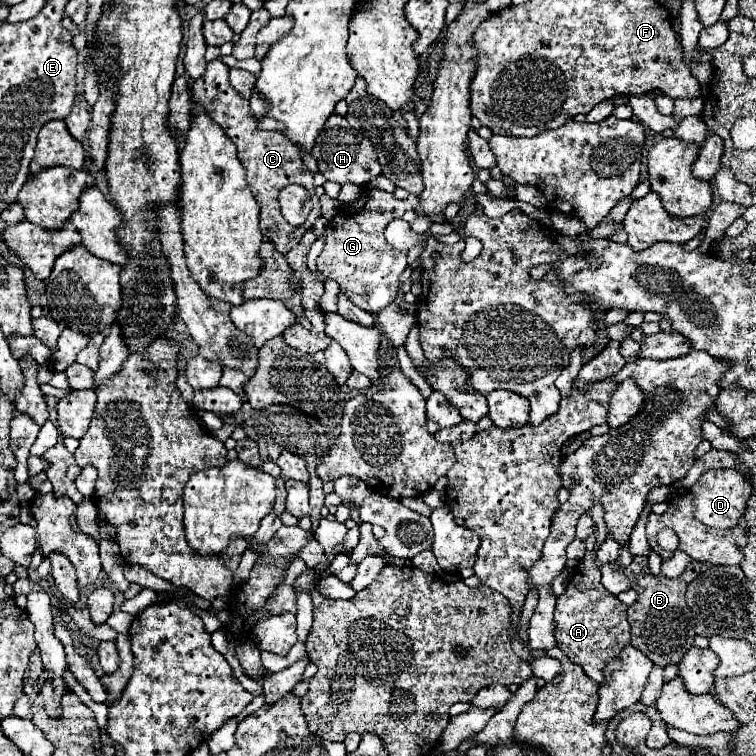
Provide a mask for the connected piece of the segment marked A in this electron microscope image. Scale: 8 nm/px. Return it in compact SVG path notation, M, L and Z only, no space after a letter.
M596 530L589 535L585 543L586 557L574 567L566 591L558 597L554 611L554 635L556 645L564 651L564 655L572 663L580 665L590 679L602 683L604 665L618 657L622 647L630 643L630 625L626 621L628 607L600 583L600 565L593 553L596 535Z

